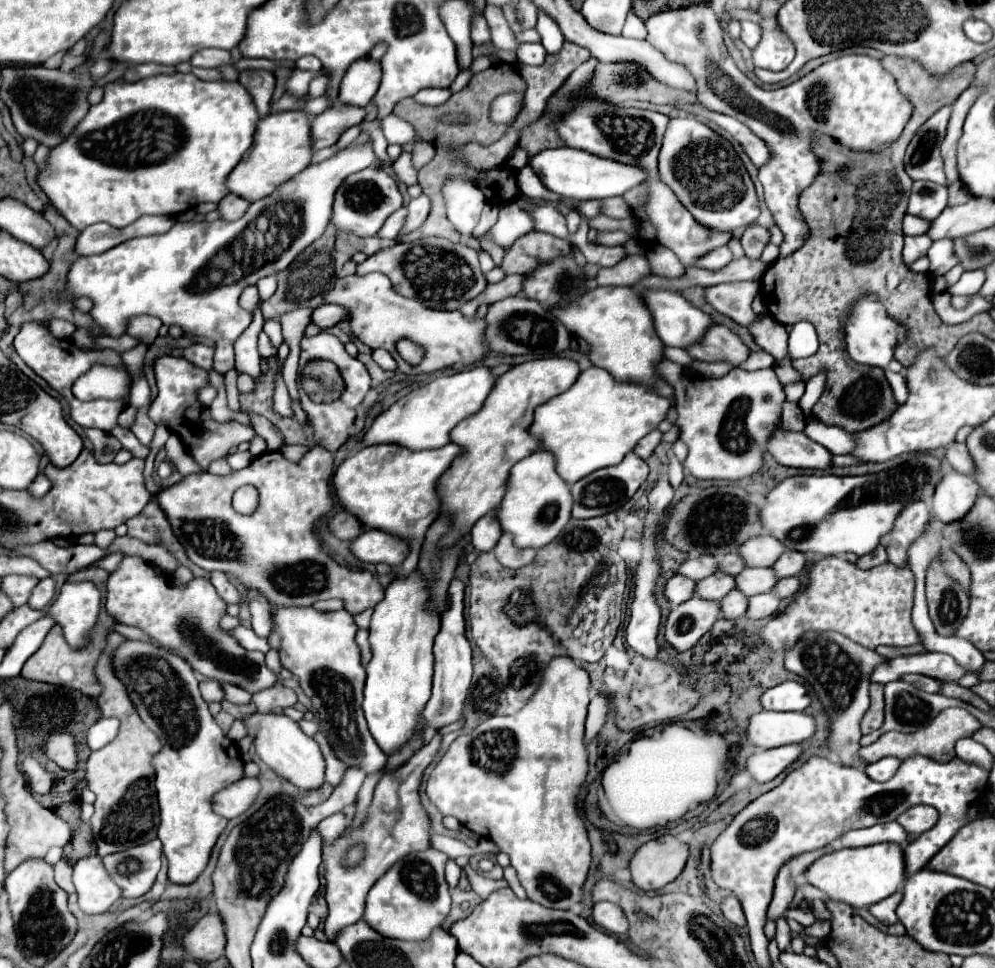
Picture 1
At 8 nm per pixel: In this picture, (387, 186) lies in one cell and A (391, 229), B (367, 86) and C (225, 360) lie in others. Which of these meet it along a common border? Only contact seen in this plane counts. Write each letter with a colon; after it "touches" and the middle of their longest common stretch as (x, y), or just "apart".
A: touches (387, 218)
B: apart
C: touches (341, 183)

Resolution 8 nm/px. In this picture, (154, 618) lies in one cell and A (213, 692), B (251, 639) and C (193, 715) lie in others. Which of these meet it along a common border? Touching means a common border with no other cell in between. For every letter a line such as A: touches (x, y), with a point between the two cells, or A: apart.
A: touches (214, 680)
B: touches (243, 645)
C: touches (175, 654)

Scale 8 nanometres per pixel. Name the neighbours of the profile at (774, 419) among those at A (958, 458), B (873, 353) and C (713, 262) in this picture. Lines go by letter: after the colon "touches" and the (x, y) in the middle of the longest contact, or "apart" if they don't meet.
A: apart
B: apart
C: apart

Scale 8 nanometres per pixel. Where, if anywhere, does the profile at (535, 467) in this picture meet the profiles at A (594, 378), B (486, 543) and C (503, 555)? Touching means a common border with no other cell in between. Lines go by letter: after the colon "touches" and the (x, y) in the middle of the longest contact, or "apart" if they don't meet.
A: touches (554, 465)
B: touches (497, 521)
C: touches (518, 546)

